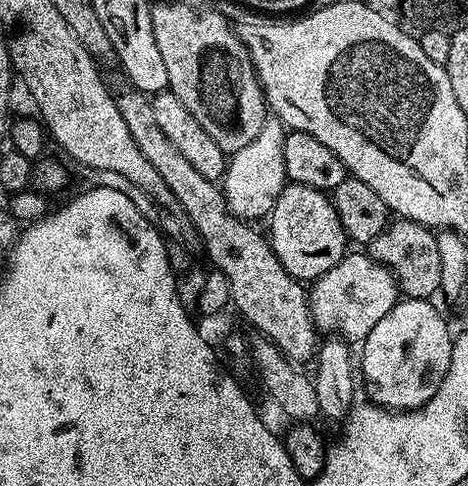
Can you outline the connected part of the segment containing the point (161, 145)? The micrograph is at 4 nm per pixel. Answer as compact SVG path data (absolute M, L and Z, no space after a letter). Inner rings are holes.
M125 88L122 94L116 95L120 115L123 116L124 123L127 124L131 135L135 138L135 143L139 146L147 160L155 166L155 170L163 176L167 187L173 190L177 198L179 210L189 217L191 225L197 229L199 237L205 241L205 250L209 253L209 258L213 261L212 265L219 272L227 276L229 285L229 296L232 305L237 305L237 310L243 317L247 318L268 341L281 350L283 357L289 359L294 364L302 364L314 357L319 349L319 331L313 322L311 308L309 307L309 295L306 287L297 279L292 278L283 268L283 264L275 256L272 246L269 245L269 239L264 233L252 230L248 221L236 218L227 208L224 189L218 183L207 180L207 176L202 176L196 168L192 166L184 156L179 153L179 148L163 136L163 128L155 122L155 108L150 95L144 94L142 90Z

